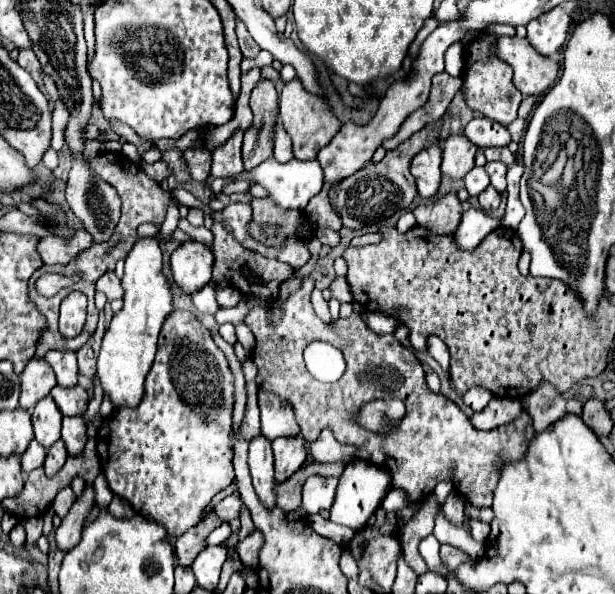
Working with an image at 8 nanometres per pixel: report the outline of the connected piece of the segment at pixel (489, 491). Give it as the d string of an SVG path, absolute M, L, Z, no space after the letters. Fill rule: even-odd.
M213 224L211 232L215 236L213 284L225 278L239 292L263 300L257 302L245 318L245 324L257 338L253 354L257 360L263 360L263 366L257 374L257 384L265 384L271 392L279 394L293 406L301 436L307 442L313 442L323 428L331 428L341 444L359 446L357 458L389 468L393 474L393 486L407 490L413 502L427 498L439 480L453 478L455 490L461 492L471 506L491 506L493 490L499 482L503 466L527 456L529 442L535 438L533 420L527 412L523 412L515 422L507 426L477 430L455 402L447 400L441 394L433 394L427 388L423 366L411 348L405 348L393 335L377 335L365 326L365 322L359 317L364 310L357 302L352 302L353 313L349 318L339 318L334 324L325 324L323 320L319 320L309 302L309 296L313 292L311 276L303 280L299 292L291 294L287 302L281 304L283 320L277 326L269 326L267 314L279 300L279 286L287 278L291 278L295 270L289 264L269 260L245 250L231 234L225 234L221 224ZM241 276L247 280L249 290L241 290ZM315 340L331 342L345 356L347 370L333 384L315 380L305 368L303 350ZM387 396L397 396L405 402L407 412L403 420L387 434L363 430L363 426L357 422L361 406Z

